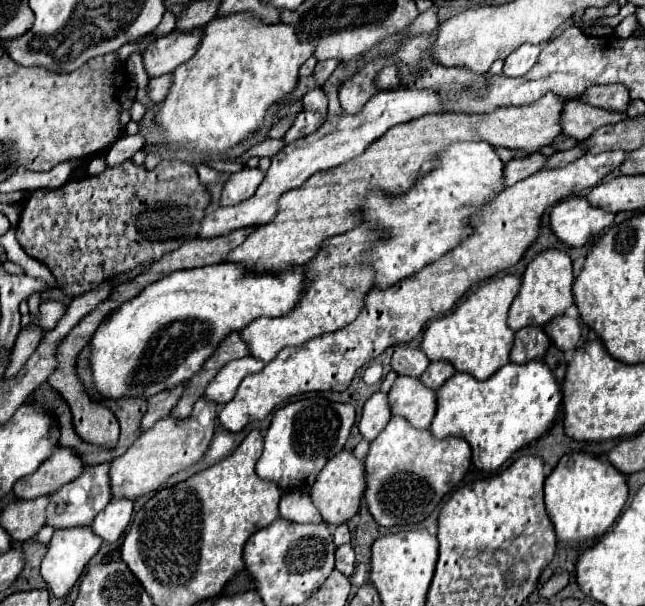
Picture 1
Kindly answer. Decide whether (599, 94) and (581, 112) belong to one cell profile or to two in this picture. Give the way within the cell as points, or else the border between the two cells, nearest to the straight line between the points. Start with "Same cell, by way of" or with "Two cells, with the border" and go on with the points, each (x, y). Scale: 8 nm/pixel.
Two cells, with the border (577, 99), (579, 102), (589, 103), (590, 105), (601, 107), (606, 111), (613, 111), (618, 113), (626, 112)

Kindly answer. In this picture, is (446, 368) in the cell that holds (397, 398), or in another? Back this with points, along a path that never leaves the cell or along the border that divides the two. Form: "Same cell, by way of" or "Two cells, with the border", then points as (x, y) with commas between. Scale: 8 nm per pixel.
Two cells, with the border (420, 378), (420, 381), (422, 381), (422, 383), (426, 387), (429, 387), (430, 389), (433, 389), (436, 392)

